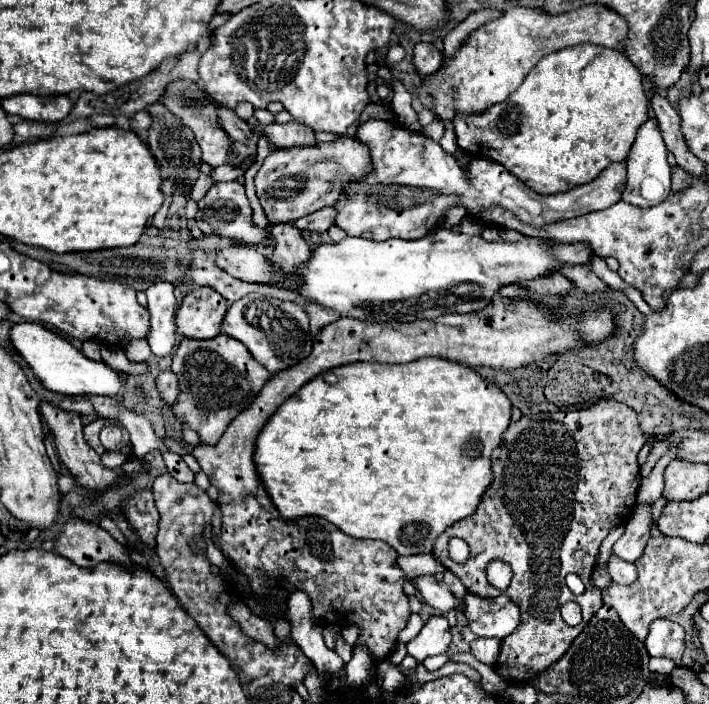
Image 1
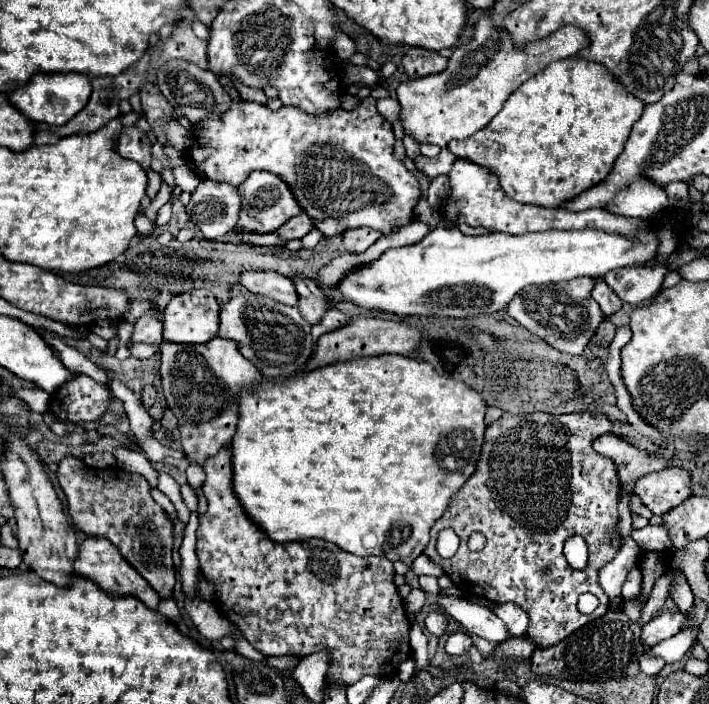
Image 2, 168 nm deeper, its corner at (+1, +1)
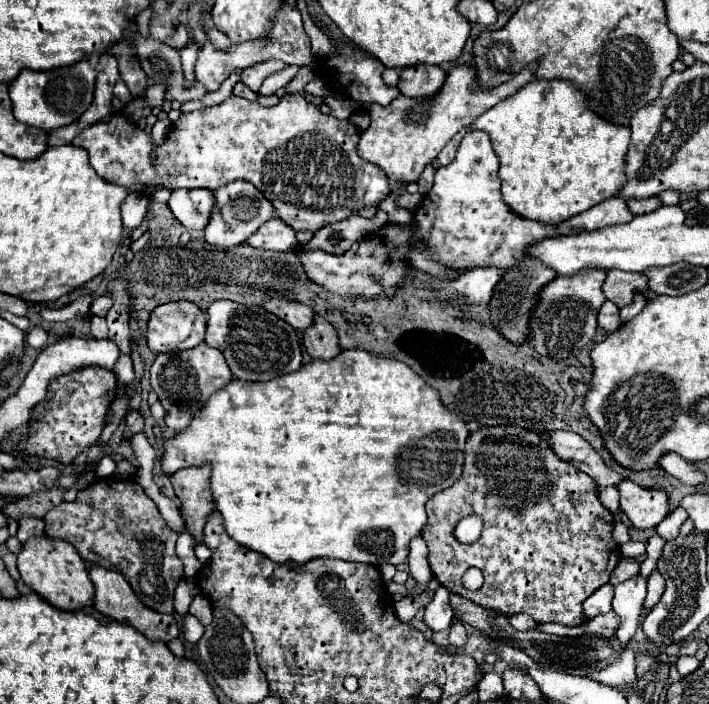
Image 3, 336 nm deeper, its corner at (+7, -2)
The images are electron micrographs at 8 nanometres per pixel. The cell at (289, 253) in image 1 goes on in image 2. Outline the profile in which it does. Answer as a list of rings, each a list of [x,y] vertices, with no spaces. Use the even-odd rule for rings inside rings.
[[[296,275],[292,281],[294,281],[294,287],[298,291],[298,309],[302,311],[306,321],[310,321],[312,325],[318,323],[326,311],[324,293],[318,289],[316,281],[306,277],[306,275]]]

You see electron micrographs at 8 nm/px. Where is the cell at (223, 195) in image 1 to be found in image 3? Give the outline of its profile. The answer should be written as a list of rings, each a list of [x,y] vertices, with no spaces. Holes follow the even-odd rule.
[[[172,190],[168,198],[170,212],[188,230],[204,230],[212,204],[214,198],[208,190]]]

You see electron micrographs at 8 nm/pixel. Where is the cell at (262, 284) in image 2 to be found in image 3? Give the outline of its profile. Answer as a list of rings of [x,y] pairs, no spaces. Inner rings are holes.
[[[268,298],[264,302],[264,308],[274,316],[282,318],[284,322],[288,322],[298,332],[306,330],[314,322],[314,312],[308,306],[302,306],[300,302],[284,302],[280,298]]]

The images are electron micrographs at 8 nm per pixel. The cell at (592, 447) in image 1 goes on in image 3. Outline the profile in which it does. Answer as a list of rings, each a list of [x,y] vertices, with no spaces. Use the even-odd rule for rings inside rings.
[[[478,428],[468,436],[462,476],[450,488],[434,494],[426,502],[426,514],[428,520],[422,528],[422,538],[430,550],[428,562],[434,578],[444,588],[480,606],[510,616],[520,612],[530,614],[540,624],[582,624],[582,602],[608,582],[620,560],[620,548],[612,538],[614,516],[598,500],[596,482],[572,464],[560,460],[544,442],[538,442],[538,446],[522,446],[518,442],[504,440],[502,428]],[[470,514],[482,516],[482,536],[474,544],[462,544],[454,538],[452,532],[454,526]],[[472,566],[484,574],[484,584],[476,592],[470,592],[462,586],[462,574]]]

